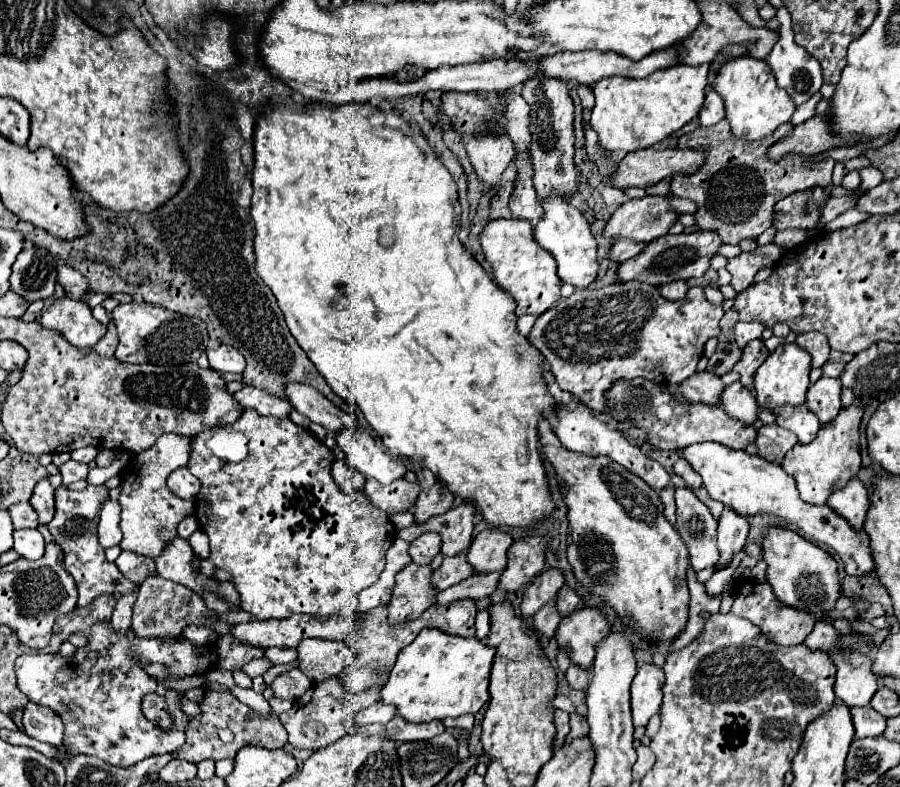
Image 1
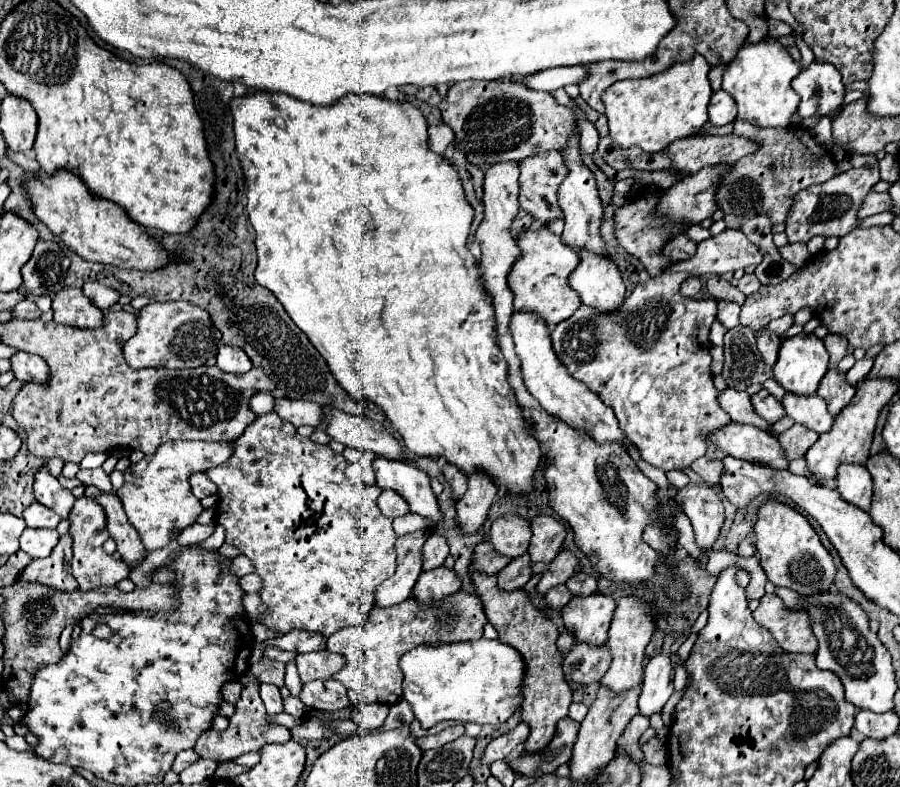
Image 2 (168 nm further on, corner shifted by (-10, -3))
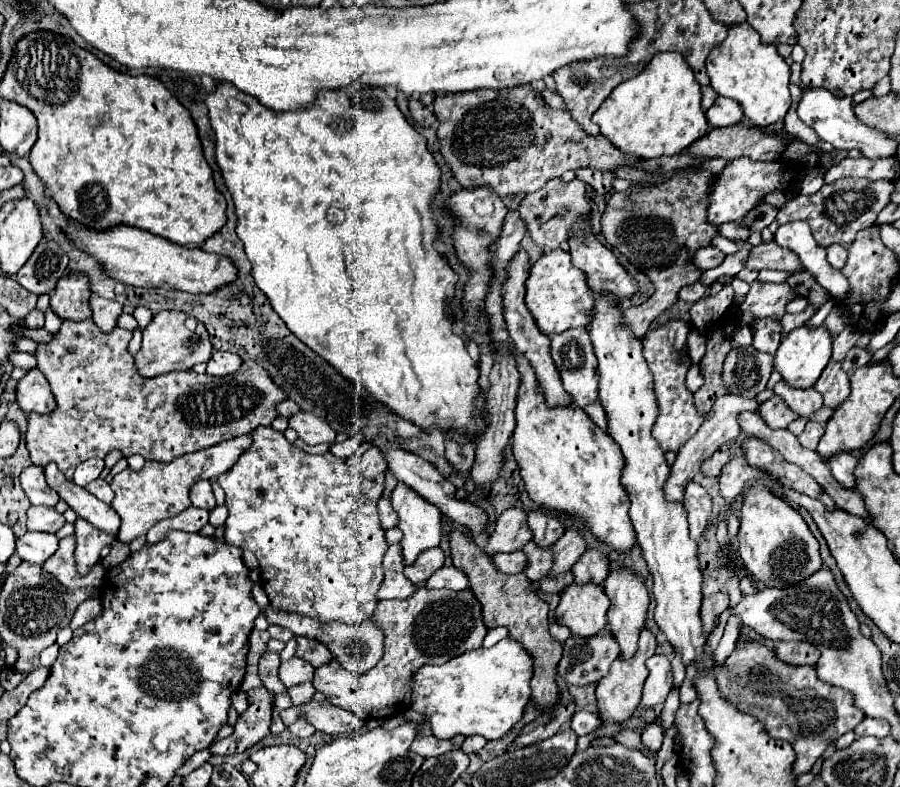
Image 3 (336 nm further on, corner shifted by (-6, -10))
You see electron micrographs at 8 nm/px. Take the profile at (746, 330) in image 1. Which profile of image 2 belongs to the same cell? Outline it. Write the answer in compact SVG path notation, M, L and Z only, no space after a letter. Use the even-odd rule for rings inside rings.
M783 315L783 317L775 319L775 321L771 321L763 331L775 331L779 335L785 335L791 329L791 325L793 325L793 315Z

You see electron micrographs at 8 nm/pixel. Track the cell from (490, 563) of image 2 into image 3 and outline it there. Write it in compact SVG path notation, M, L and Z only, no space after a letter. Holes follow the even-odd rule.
M521 550L511 554L493 554L491 560L495 568L503 574L519 574L525 568L525 554Z

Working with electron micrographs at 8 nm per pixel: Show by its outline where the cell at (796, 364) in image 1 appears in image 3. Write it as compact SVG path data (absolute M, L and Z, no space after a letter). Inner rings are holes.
M801 326L789 332L787 338L781 340L781 346L775 354L773 368L781 374L783 382L787 382L791 388L813 388L823 368L827 366L829 358L831 358L831 336L825 330L825 326L819 326L819 328Z

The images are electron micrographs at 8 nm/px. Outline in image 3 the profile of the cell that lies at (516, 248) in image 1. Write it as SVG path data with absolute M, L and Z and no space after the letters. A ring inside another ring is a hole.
M557 248L543 252L541 258L531 266L529 278L525 282L525 304L533 314L537 326L543 334L559 334L567 328L579 328L589 324L589 310L593 306L593 290L587 286L585 274L571 266L569 252Z

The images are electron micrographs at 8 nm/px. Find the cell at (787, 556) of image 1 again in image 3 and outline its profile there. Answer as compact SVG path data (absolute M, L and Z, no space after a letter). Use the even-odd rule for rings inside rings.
M763 484L751 486L745 492L739 520L739 558L743 560L745 568L753 574L753 578L759 582L759 586L789 588L807 580L821 568L819 542L811 534L801 514L781 498L773 496L769 488L765 488Z

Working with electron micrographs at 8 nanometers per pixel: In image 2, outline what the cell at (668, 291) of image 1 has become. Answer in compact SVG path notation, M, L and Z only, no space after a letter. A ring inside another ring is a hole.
M689 277L689 279L685 279L681 283L681 295L693 297L693 295L697 295L701 291L701 287L703 287L703 283L701 283L699 277Z

